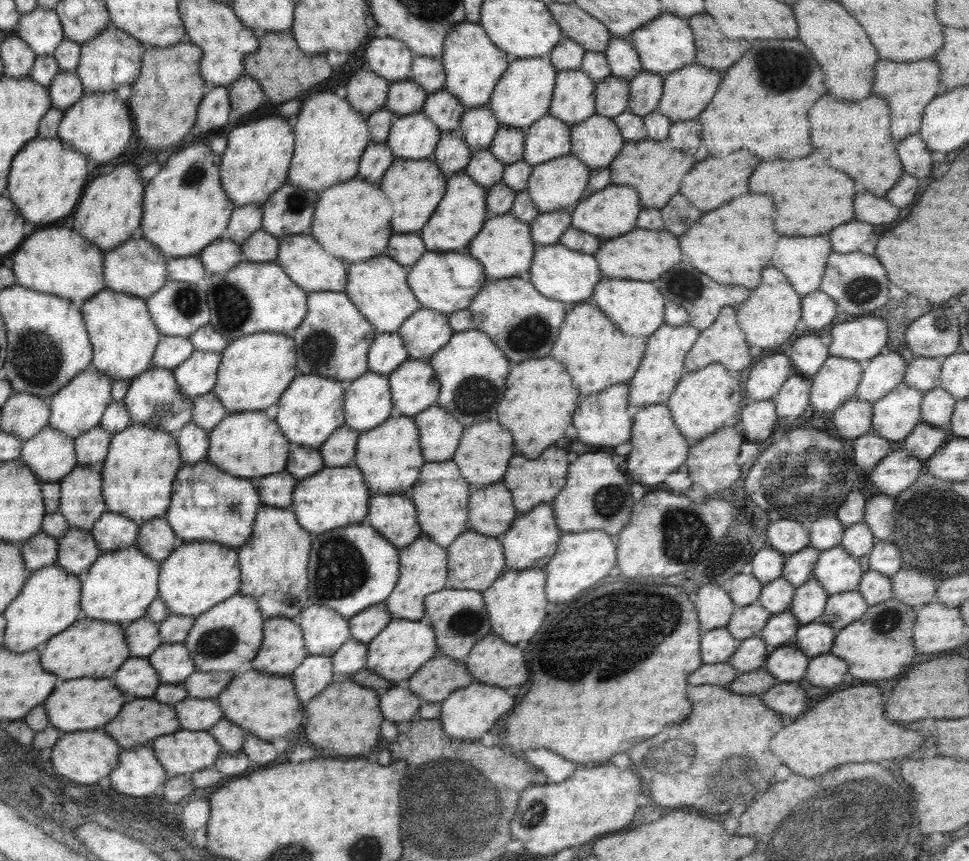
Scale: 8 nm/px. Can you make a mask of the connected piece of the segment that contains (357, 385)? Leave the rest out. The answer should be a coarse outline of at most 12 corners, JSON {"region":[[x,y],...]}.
{"region":[[386,376],[346,384],[345,425],[366,432],[392,413]]}

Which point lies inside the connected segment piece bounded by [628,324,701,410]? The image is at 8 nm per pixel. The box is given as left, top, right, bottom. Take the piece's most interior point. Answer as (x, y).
(662, 367)

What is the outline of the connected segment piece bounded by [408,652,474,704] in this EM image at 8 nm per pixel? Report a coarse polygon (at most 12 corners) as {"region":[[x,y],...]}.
{"region":[[435,652],[408,682],[422,701],[440,704],[472,684],[465,664]]}

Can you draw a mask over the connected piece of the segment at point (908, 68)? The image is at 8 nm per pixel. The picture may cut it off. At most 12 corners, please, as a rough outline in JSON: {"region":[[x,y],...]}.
{"region":[[932,60],[876,64],[874,92],[888,101],[896,142],[918,133],[938,96]]}

